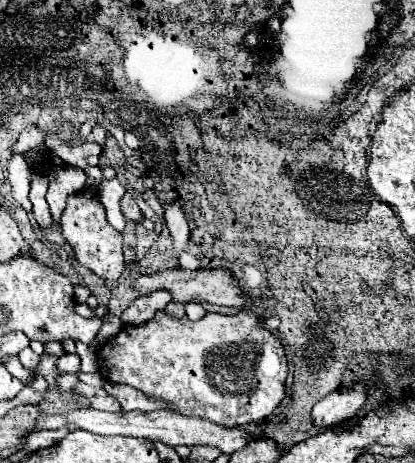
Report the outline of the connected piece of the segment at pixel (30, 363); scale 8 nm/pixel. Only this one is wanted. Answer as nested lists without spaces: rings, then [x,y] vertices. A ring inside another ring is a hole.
[[[27,348],[27,350],[23,350],[21,354],[19,354],[19,360],[21,360],[21,364],[27,368],[27,370],[33,370],[41,360],[39,360],[41,356],[39,354],[35,354],[31,348]]]

